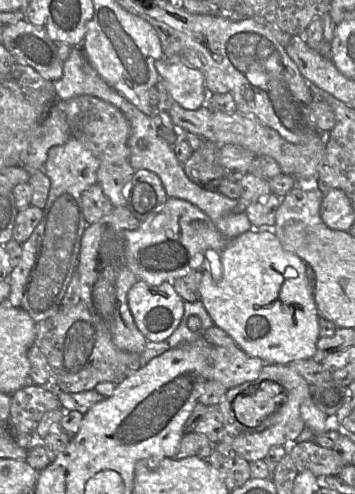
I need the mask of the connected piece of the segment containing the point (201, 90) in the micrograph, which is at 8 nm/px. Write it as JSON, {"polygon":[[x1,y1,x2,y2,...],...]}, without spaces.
{"polygon":[[166,58,156,60,155,67,159,78,180,106,197,110,206,104,209,94,200,70,181,62,170,62]]}

